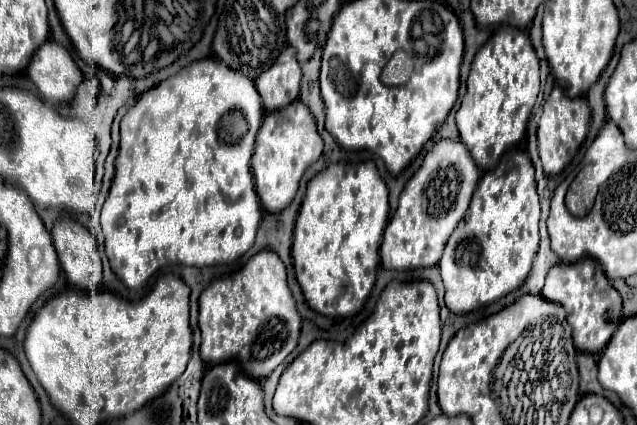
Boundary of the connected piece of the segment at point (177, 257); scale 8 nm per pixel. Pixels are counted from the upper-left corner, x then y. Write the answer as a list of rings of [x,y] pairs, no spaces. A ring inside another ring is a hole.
[[[200,59],[176,77],[142,93],[120,123],[120,153],[110,193],[102,207],[106,255],[128,289],[142,289],[150,275],[170,263],[206,267],[240,259],[254,243],[262,207],[254,191],[250,157],[264,109],[254,81],[232,73],[220,59]]]

